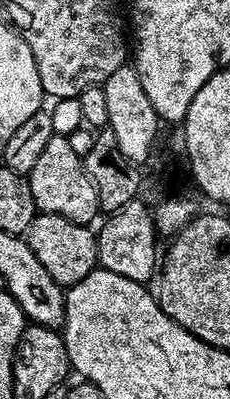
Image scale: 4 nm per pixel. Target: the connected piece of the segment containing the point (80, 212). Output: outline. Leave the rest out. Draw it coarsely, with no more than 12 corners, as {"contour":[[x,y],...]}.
{"contour":[[60,133],[28,184],[37,208],[91,224],[101,210],[81,152]]}

